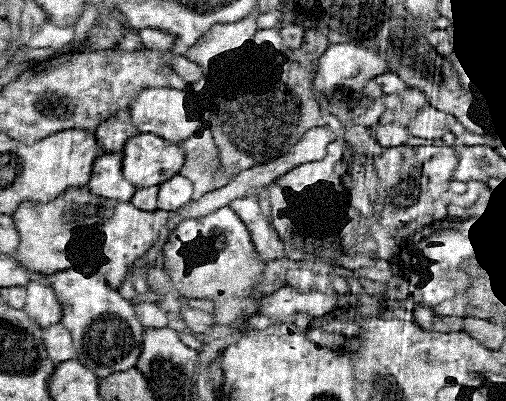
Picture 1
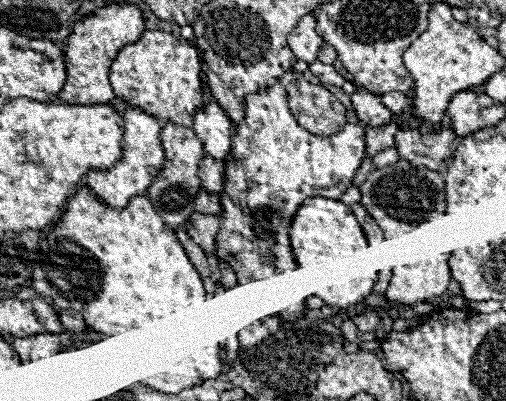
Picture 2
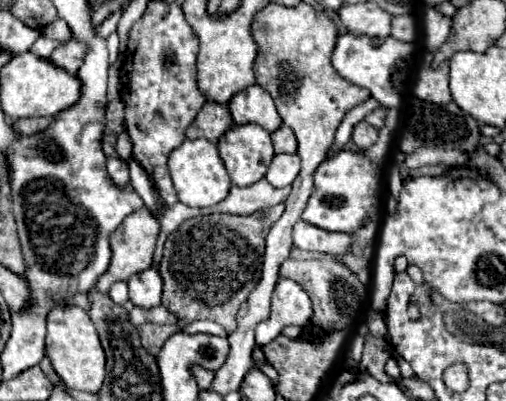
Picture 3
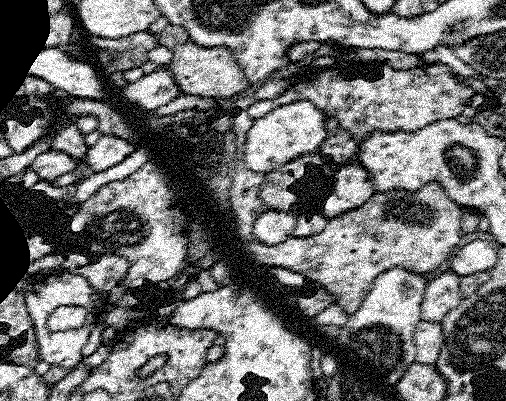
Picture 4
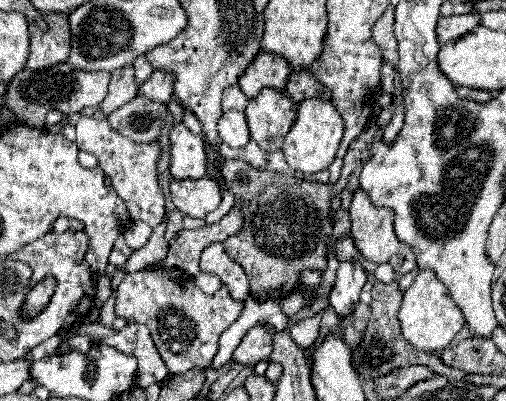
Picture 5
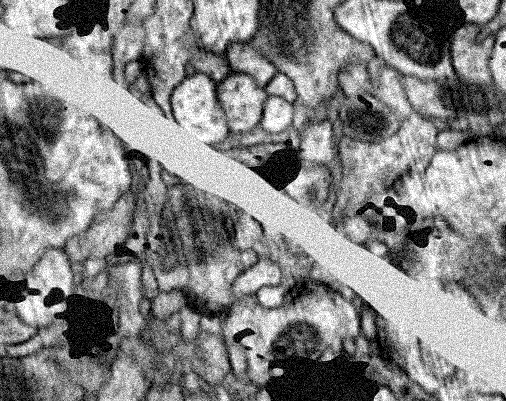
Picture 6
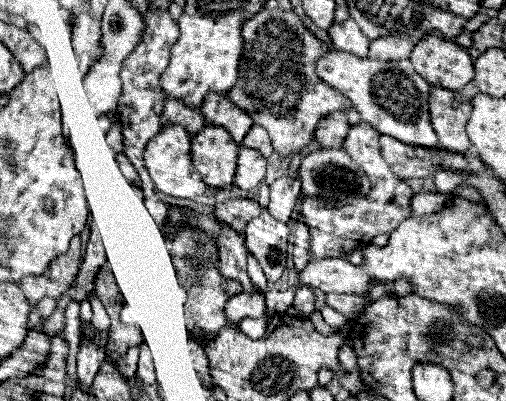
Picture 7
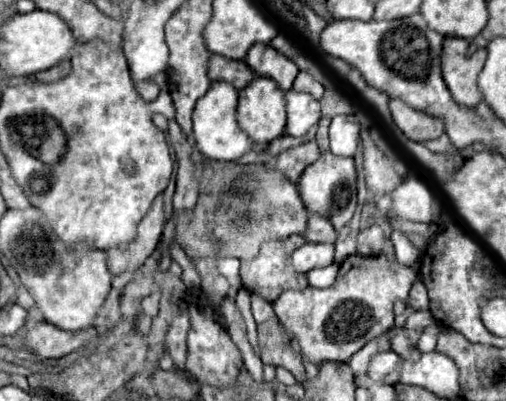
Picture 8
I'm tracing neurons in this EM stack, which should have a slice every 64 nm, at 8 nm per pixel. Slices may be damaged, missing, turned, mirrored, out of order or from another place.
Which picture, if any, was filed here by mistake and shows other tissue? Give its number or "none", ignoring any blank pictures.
2

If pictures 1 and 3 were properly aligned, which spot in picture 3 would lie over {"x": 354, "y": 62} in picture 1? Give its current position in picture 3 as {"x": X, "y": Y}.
{"x": 180, "y": 368}

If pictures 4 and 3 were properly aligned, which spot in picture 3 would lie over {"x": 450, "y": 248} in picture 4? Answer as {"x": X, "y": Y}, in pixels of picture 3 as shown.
{"x": 311, "y": 13}

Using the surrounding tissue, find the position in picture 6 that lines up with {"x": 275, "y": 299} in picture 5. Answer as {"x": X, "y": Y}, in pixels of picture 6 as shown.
{"x": 197, "y": 308}

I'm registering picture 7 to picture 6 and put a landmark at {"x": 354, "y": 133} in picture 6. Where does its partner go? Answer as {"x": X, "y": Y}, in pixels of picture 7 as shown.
{"x": 321, "y": 194}

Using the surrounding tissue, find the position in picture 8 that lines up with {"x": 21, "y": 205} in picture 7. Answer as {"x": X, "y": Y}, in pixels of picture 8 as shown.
{"x": 101, "y": 169}

